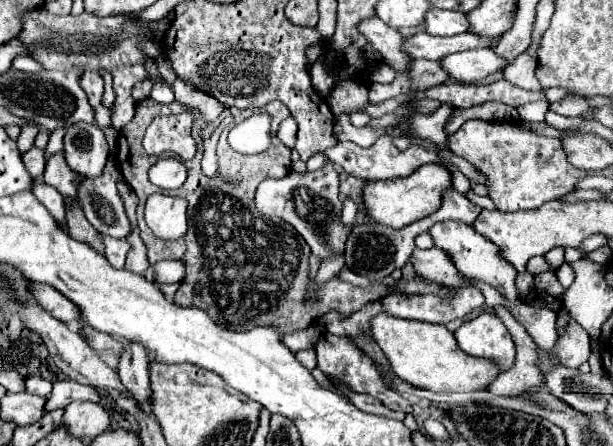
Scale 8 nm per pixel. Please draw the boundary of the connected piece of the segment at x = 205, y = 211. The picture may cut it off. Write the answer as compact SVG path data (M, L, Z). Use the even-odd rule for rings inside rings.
M151 98L141 100L137 104L137 112L135 112L133 122L127 124L119 132L117 160L119 160L119 166L123 170L125 182L133 188L133 192L139 198L139 204L137 204L137 226L139 226L139 236L141 236L145 248L147 248L149 262L153 262L153 260L179 260L179 262L185 264L185 278L183 278L183 282L181 282L181 286L177 290L177 304L181 304L181 306L193 306L193 290L197 288L197 282L199 282L201 288L231 288L231 330L235 330L235 332L247 332L247 330L257 328L257 326L269 326L269 328L277 328L279 330L279 336L285 336L285 334L291 334L291 332L297 332L297 330L307 330L313 322L317 322L319 318L323 318L327 312L339 312L343 316L351 316L353 312L357 312L357 308L361 308L361 306L365 306L369 302L386 296L389 289L386 286L371 286L366 291L365 288L353 286L353 284L347 284L347 282L341 282L341 280L329 280L329 284L319 286L313 292L313 296L307 298L307 284L309 284L309 248L307 248L307 242L303 240L303 236L299 232L295 232L295 228L291 224L287 224L287 222L271 222L269 216L259 214L259 210L255 208L255 202L253 202L255 188L259 186L259 182L263 178L269 178L269 176L281 178L291 168L291 158L289 158L291 156L291 150L285 148L279 142L279 138L277 138L279 122L289 116L289 110L281 102L273 101L268 103L263 108L263 111L271 116L271 154L251 154L247 158L243 154L233 154L231 148L229 150L223 150L225 156L223 156L223 160L219 160L223 180L209 180L209 178L205 178L201 174L201 158L199 158L199 162L187 162L189 178L187 178L187 184L183 188L179 188L179 190L167 192L167 190L161 190L161 188L157 188L157 186L153 186L149 182L147 170L155 164L155 158L153 156L147 156L147 152L141 146L145 128L157 116L183 112L183 106L177 104L177 102L173 102L173 104L157 104ZM225 178L235 178L241 184L237 188L233 188L233 186L225 184ZM155 192L165 192L165 194L171 194L171 196L179 196L179 198L185 198L189 202L189 230L177 242L157 240L155 234L149 230L149 226L143 220L145 200L147 200L149 194L155 194Z

